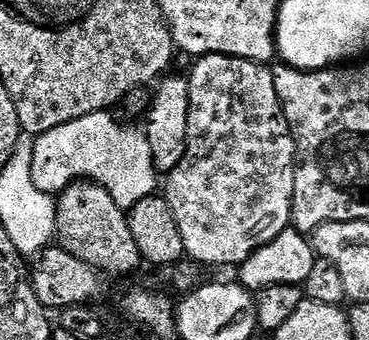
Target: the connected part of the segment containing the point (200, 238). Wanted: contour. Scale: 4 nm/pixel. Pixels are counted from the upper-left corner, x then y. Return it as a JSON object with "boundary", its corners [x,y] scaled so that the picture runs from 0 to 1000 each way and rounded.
{"boundary":[[[553,159],[520,200],[507,229],[512,247],[512,388],[501,459],[491,459],[491,482],[450,515],[453,562],[447,579],[469,624],[469,647],[480,647],[480,671],[491,671],[491,706],[501,718],[501,750],[515,768],[537,771],[553,785],[626,782],[645,788],[656,771],[696,729],[729,718],[740,694],[780,674],[791,662],[789,615],[794,612],[794,565],[799,562],[799,415],[789,397],[783,365],[772,353],[772,329],[762,318],[762,294],[751,282],[751,247],[740,247],[740,215],[710,182],[678,182],[661,171],[634,171],[618,159]]]}

